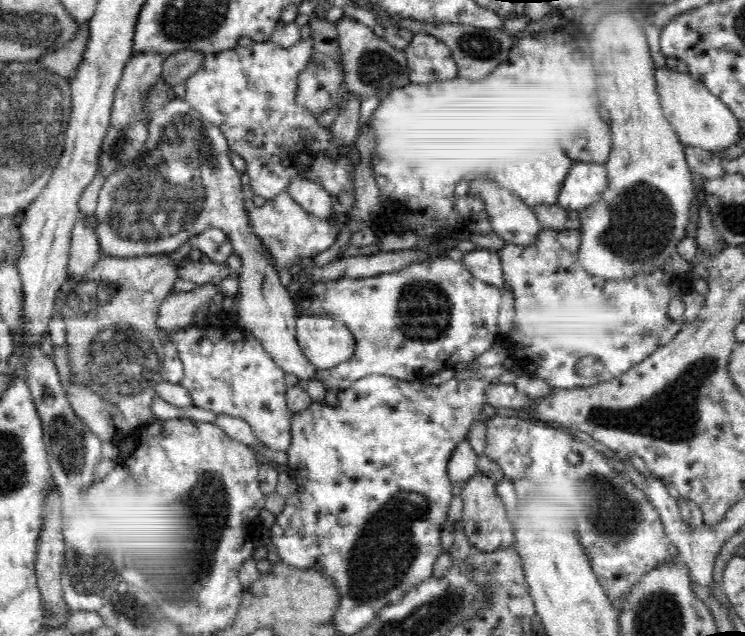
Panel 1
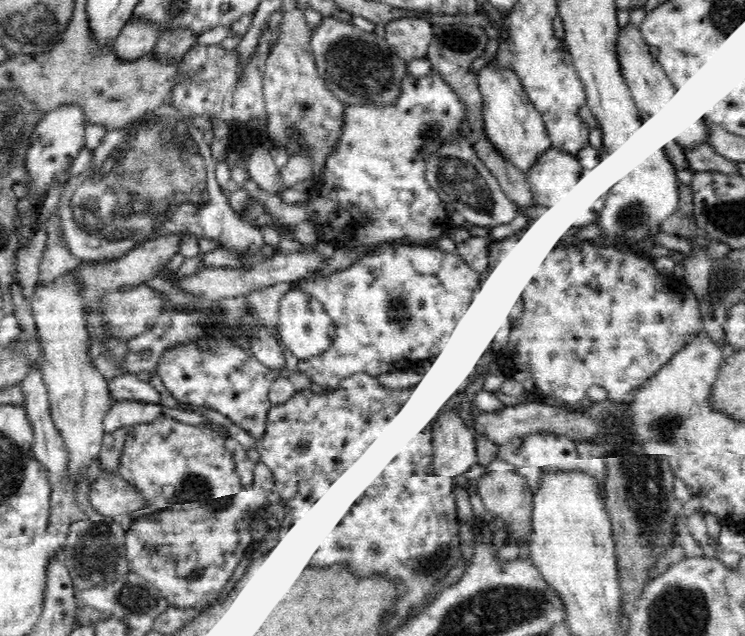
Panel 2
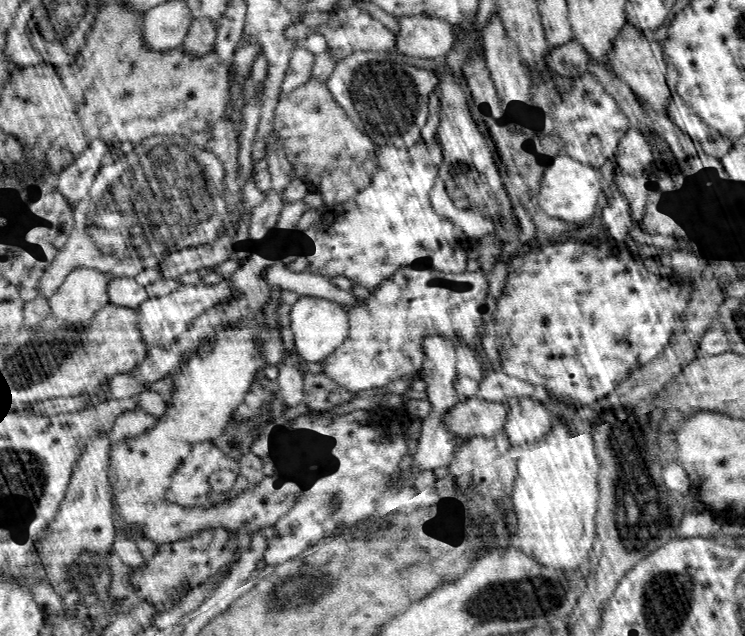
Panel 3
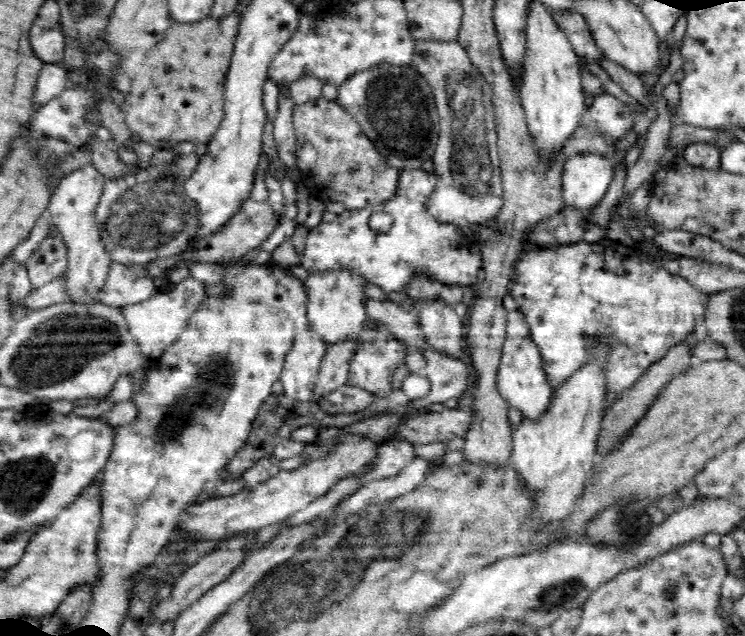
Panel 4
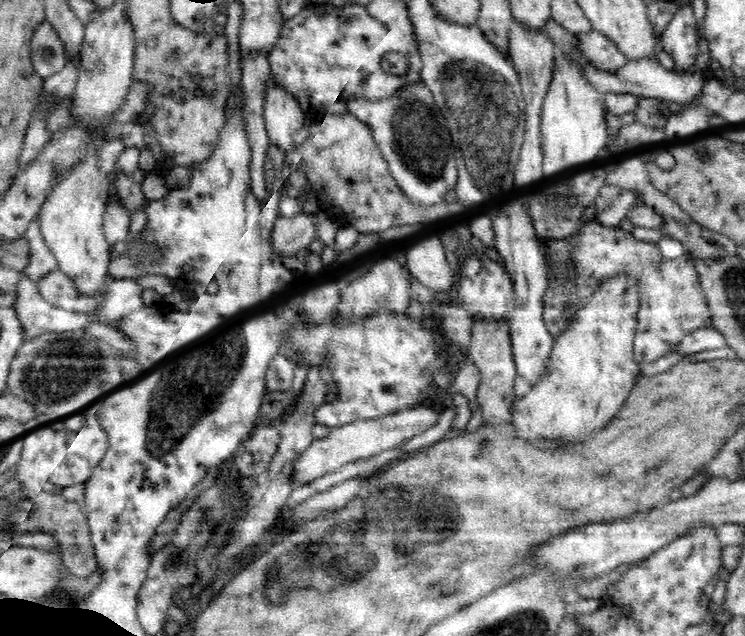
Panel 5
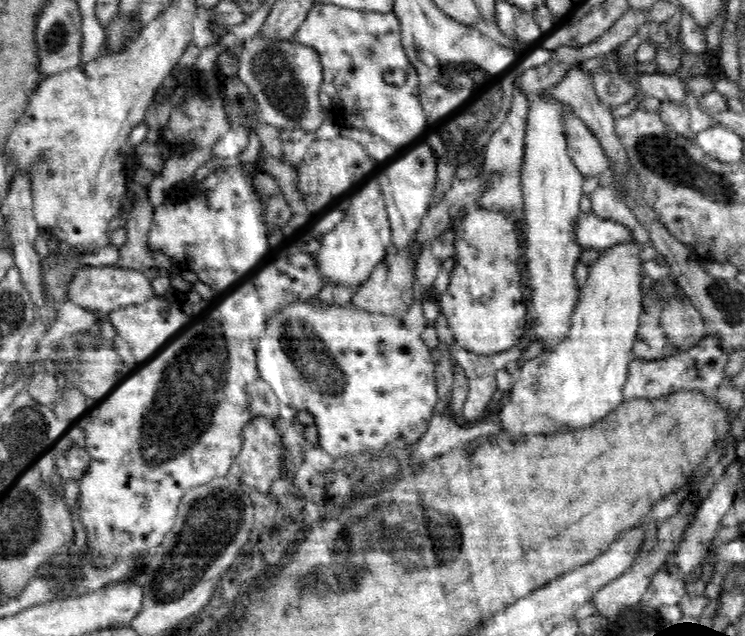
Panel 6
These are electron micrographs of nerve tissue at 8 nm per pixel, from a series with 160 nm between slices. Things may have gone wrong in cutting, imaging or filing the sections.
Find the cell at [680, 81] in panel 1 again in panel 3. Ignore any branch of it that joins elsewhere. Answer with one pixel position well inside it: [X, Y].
[642, 63]

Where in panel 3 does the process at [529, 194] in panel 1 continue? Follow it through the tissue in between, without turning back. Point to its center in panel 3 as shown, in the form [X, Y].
[512, 80]

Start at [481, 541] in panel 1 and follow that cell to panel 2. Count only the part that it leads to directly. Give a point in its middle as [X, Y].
[507, 497]

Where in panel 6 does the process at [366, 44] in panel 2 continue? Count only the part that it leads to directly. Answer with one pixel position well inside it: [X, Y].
[407, 165]

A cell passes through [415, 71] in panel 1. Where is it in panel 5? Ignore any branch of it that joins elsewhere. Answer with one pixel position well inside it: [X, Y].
[457, 1]

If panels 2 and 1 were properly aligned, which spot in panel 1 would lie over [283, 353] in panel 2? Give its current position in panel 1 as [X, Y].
[301, 358]

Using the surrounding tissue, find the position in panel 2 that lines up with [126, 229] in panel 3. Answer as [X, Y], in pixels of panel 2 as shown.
[109, 215]

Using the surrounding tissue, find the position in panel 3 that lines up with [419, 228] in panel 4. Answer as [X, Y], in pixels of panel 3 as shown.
[411, 231]

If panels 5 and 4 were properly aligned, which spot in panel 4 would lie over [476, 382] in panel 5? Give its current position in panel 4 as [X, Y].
[470, 399]

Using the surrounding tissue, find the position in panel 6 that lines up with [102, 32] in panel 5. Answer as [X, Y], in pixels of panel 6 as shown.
[112, 20]

